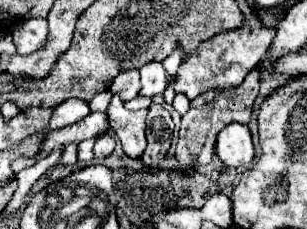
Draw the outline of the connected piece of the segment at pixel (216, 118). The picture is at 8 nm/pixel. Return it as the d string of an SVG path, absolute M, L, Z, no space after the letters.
M254 68L244 78L244 82L236 88L208 90L204 94L196 96L190 104L190 110L182 116L182 124L180 124L178 146L176 146L176 158L178 158L180 166L198 168L198 166L208 164L212 160L212 154L214 154L214 142L216 142L218 132L230 122L240 122L240 124L250 122L252 106L254 106L254 100L258 96L258 90L260 90L260 70Z

